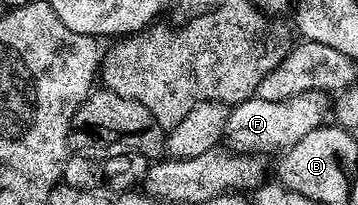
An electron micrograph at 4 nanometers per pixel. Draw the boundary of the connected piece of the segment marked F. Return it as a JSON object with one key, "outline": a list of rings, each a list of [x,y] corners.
{"outline":[[[302,92],[287,100],[242,100],[228,111],[226,139],[231,140],[232,149],[247,154],[264,154],[263,152],[271,152],[274,148],[286,150],[301,142],[309,130],[324,127],[328,116],[329,96],[325,92]]]}

